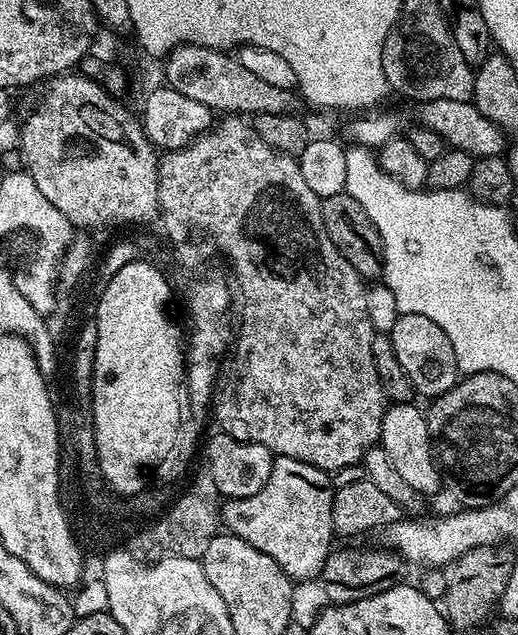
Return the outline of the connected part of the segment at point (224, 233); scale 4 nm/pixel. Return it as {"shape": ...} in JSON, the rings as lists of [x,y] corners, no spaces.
{"shape":[[[227,115],[220,119],[223,120],[220,123],[218,120],[211,130],[204,131],[193,142],[178,147],[176,151],[168,151],[159,159],[159,185],[162,188],[163,204],[168,206],[169,215],[183,215],[182,222],[197,222],[209,229],[210,242],[223,250],[222,258],[227,258],[224,260],[232,269],[234,286],[243,298],[243,324],[240,327],[238,324],[237,338],[233,343],[235,356],[232,357],[231,364],[226,364],[225,374],[213,399],[213,419],[223,423],[222,430],[234,439],[248,439],[250,442],[265,445],[265,449],[269,449],[275,457],[284,455],[290,459],[305,461],[328,473],[336,473],[335,471],[341,470],[342,467],[351,467],[354,463],[356,466],[364,453],[380,442],[379,434],[385,410],[385,396],[371,356],[371,343],[377,332],[373,321],[369,321],[365,281],[357,273],[357,269],[353,269],[353,265],[345,261],[337,245],[333,245],[325,229],[325,221],[321,221],[321,198],[309,189],[308,182],[299,168],[298,158],[273,149],[273,145],[265,145],[265,141],[257,137],[254,126],[246,118]]]}

